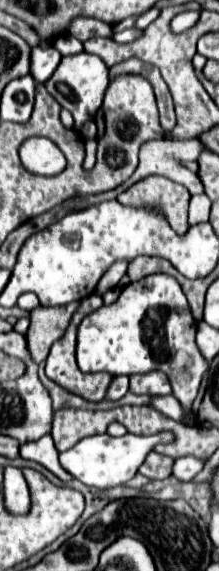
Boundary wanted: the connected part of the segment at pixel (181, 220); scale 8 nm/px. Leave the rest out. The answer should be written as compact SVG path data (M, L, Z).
M144 178L128 190L120 192L118 200L122 204L162 204L162 210L176 234L182 236L188 230L190 192L178 182L170 182L170 178Z

